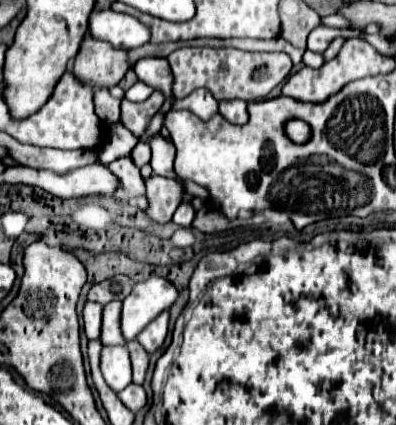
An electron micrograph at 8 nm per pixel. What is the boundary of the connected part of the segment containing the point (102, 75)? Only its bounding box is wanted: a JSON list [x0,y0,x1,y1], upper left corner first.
[72,35,126,89]

